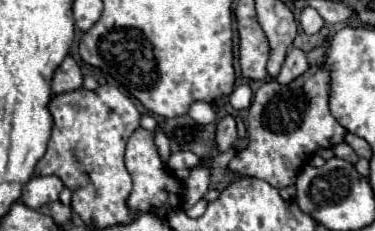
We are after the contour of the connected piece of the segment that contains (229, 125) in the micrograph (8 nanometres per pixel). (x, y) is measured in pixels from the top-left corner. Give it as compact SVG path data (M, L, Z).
M225 115L223 119L217 121L217 133L215 133L215 141L217 141L217 149L221 153L229 151L237 139L236 121L231 115Z

